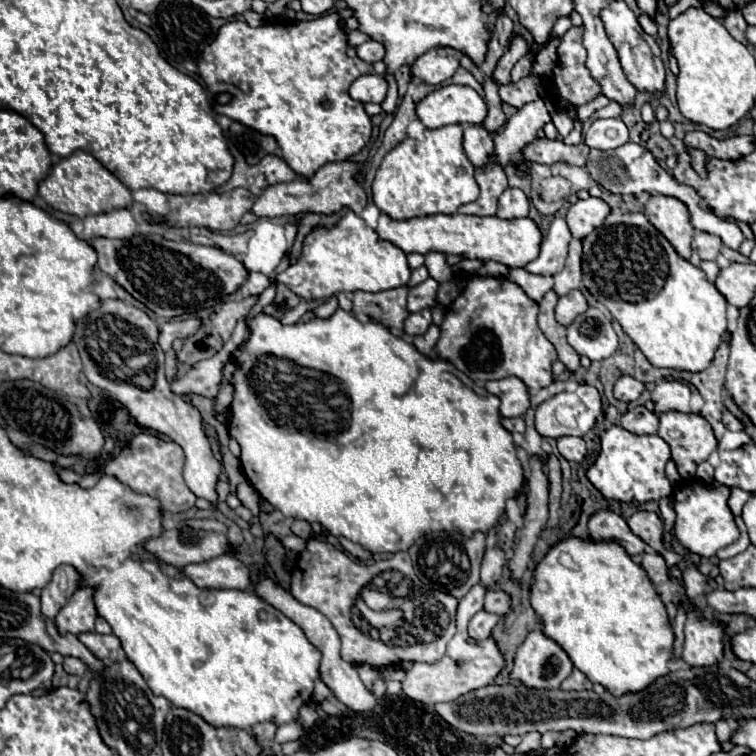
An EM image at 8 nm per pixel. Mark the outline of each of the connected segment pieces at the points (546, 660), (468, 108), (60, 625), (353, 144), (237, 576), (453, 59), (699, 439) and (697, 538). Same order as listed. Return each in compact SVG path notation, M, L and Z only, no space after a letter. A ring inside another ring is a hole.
M542 628L532 630L514 656L512 680L526 684L526 688L556 690L572 672L572 660L550 638L542 634Z
M442 86L418 102L418 120L434 130L448 124L482 124L486 102L468 86Z
M80 588L74 592L66 608L58 612L54 618L56 628L60 634L82 634L82 632L94 632L94 620L96 620L96 606L92 602L90 588Z
M336 12L322 14L308 22L268 22L260 28L252 28L246 22L228 22L218 30L216 40L206 46L198 60L198 72L214 98L218 94L232 96L226 104L212 100L214 110L260 134L274 136L282 150L282 160L306 180L306 176L314 176L314 172L328 162L352 158L370 140L370 116L362 102L350 98L348 88L358 76L372 72L372 66L358 58L348 58L346 50L346 34L344 28L338 26ZM322 100L328 100L330 108L324 108Z
M222 554L202 564L190 564L184 568L184 574L200 588L248 590L252 586L252 570L230 554Z
M432 48L416 58L412 64L412 76L428 84L440 84L460 68L460 58L462 54L454 48Z
M660 414L658 436L670 444L672 460L684 480L692 480L696 466L704 462L718 446L712 426L700 414Z
M684 482L674 490L672 504L676 510L676 536L678 540L698 556L716 556L716 552L734 540L738 540L740 532L734 522L734 516L726 504L728 488L726 486L708 486L702 482Z

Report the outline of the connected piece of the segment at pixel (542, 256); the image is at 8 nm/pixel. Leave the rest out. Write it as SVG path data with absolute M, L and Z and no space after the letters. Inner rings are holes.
M554 218L546 240L542 242L542 250L536 260L526 264L526 270L532 274L556 274L564 268L564 260L568 254L568 242L572 240L568 224L564 218Z

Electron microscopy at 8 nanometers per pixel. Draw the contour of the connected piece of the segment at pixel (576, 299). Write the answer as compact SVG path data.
M574 290L574 292L558 298L558 304L556 304L556 320L562 326L568 326L578 314L586 312L586 308L588 308L588 302L586 302L584 294L580 290Z

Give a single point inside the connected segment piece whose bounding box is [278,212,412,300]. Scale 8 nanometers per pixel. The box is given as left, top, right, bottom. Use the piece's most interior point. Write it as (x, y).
(349, 257)

